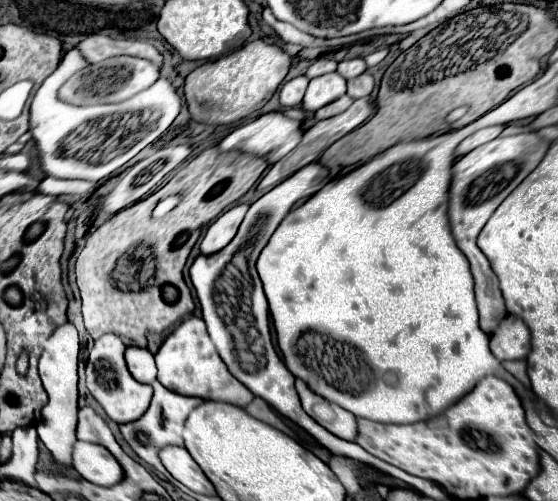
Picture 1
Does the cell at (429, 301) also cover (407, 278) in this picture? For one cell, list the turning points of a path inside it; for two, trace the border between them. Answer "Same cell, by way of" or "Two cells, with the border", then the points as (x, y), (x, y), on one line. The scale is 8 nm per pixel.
Same cell, by way of (418, 288)

